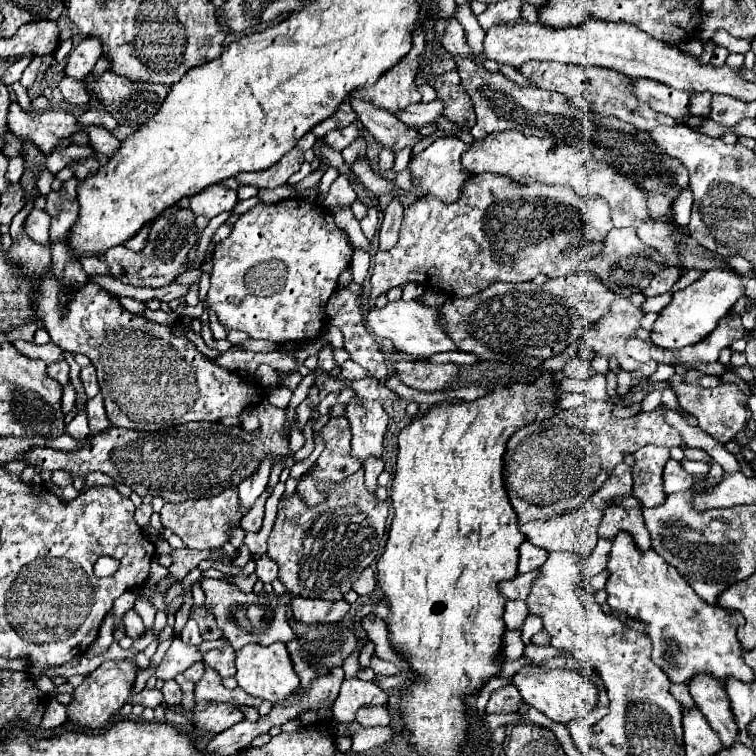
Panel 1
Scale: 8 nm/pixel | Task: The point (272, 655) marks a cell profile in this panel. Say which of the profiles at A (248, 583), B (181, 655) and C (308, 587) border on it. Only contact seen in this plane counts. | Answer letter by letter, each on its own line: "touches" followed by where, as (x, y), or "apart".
A: apart
B: apart
C: apart

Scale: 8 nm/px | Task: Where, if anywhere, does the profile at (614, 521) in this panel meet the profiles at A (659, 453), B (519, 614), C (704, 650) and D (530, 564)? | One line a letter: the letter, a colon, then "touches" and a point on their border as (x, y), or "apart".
A: touches (638, 498)
B: apart
C: touches (633, 539)
D: apart

